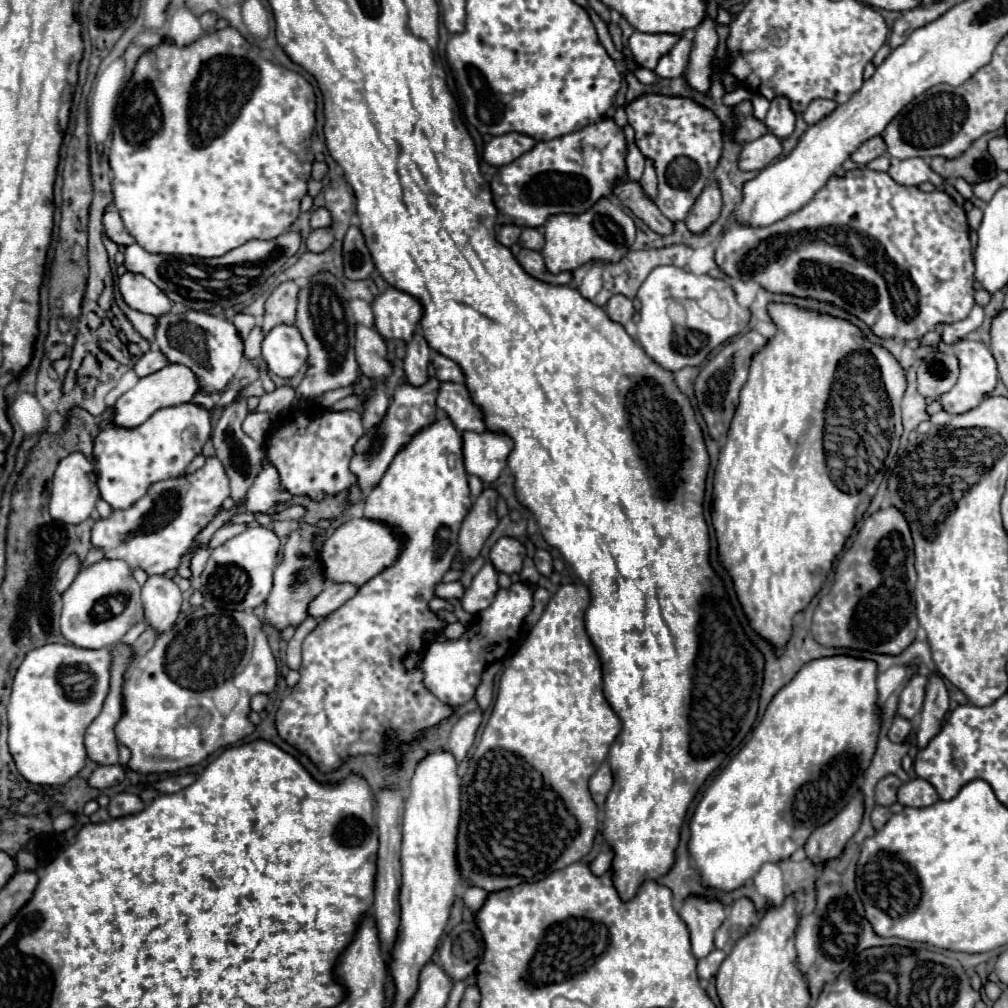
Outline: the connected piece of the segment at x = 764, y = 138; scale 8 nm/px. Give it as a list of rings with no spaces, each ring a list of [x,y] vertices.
[[[764,133],[758,139],[742,145],[742,151],[738,155],[738,167],[742,171],[760,171],[770,165],[780,153],[780,141],[772,133]]]

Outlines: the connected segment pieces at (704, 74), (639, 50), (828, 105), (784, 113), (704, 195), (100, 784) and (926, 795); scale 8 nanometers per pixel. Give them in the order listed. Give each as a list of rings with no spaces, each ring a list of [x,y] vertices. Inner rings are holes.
[[[710,17],[694,29],[694,49],[690,53],[690,63],[684,73],[684,81],[692,91],[708,93],[712,87],[712,65],[718,49],[716,23]]]
[[[634,31],[630,37],[630,51],[636,57],[636,61],[646,67],[646,69],[654,69],[658,59],[664,57],[676,43],[676,39],[680,39],[680,35],[672,35],[672,33],[642,33],[642,31]]]
[[[814,99],[814,101],[808,105],[808,109],[804,111],[804,121],[806,121],[808,125],[818,123],[824,115],[832,113],[834,109],[836,109],[836,103],[834,103],[832,99]]]
[[[776,97],[770,103],[768,115],[764,119],[764,125],[768,131],[772,131],[778,139],[788,137],[794,131],[794,111],[790,109],[790,103],[786,97]]]
[[[712,179],[712,181],[708,181],[708,187],[704,187],[704,191],[700,193],[692,211],[686,217],[688,229],[692,233],[704,231],[712,221],[718,219],[720,207],[722,207],[722,193],[720,193],[718,181]]]
[[[116,763],[116,765],[100,765],[90,775],[88,783],[92,787],[96,787],[96,789],[106,789],[106,787],[118,785],[120,781],[124,781],[124,777],[126,777],[126,773],[124,773],[124,767],[120,763]]]
[[[912,779],[898,789],[898,803],[904,807],[928,807],[938,799],[936,789],[924,779]]]

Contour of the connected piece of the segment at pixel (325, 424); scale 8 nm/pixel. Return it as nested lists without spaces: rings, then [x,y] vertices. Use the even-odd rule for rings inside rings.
[[[292,411],[282,419],[266,441],[266,457],[276,465],[280,483],[294,495],[308,495],[322,499],[324,495],[336,495],[356,485],[356,477],[350,473],[348,463],[354,453],[354,443],[364,435],[362,417],[358,411],[314,411],[310,415]]]

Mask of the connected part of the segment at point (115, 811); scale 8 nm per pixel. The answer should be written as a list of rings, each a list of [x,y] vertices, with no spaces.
[[[118,793],[116,797],[110,799],[108,813],[110,817],[124,817],[124,815],[134,815],[144,809],[144,803],[138,795],[132,793]]]

